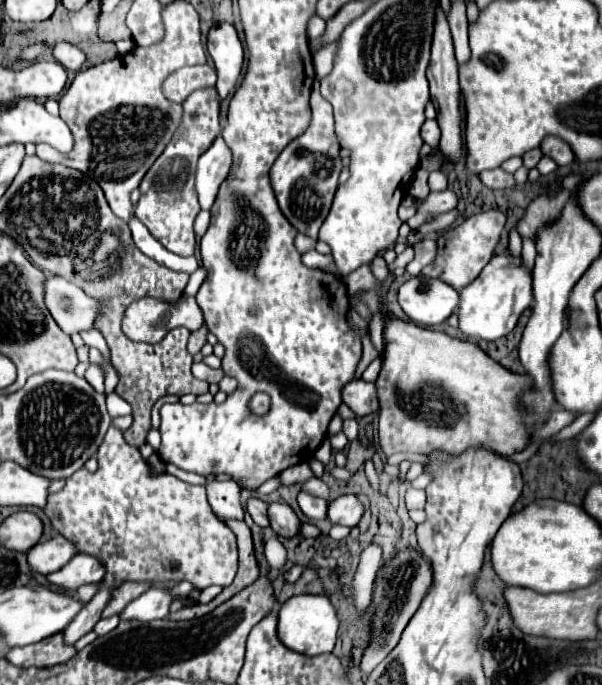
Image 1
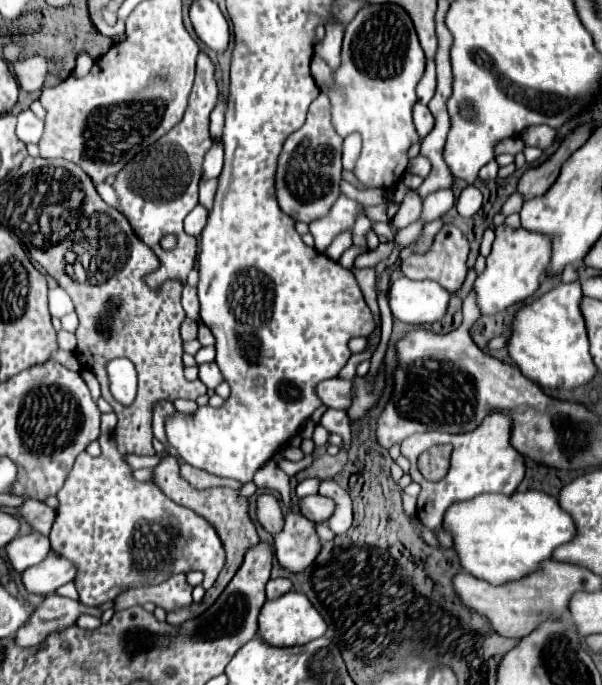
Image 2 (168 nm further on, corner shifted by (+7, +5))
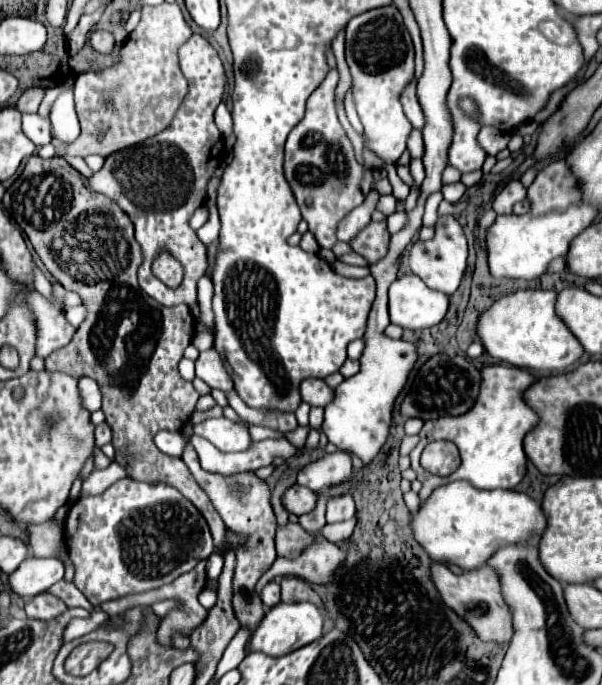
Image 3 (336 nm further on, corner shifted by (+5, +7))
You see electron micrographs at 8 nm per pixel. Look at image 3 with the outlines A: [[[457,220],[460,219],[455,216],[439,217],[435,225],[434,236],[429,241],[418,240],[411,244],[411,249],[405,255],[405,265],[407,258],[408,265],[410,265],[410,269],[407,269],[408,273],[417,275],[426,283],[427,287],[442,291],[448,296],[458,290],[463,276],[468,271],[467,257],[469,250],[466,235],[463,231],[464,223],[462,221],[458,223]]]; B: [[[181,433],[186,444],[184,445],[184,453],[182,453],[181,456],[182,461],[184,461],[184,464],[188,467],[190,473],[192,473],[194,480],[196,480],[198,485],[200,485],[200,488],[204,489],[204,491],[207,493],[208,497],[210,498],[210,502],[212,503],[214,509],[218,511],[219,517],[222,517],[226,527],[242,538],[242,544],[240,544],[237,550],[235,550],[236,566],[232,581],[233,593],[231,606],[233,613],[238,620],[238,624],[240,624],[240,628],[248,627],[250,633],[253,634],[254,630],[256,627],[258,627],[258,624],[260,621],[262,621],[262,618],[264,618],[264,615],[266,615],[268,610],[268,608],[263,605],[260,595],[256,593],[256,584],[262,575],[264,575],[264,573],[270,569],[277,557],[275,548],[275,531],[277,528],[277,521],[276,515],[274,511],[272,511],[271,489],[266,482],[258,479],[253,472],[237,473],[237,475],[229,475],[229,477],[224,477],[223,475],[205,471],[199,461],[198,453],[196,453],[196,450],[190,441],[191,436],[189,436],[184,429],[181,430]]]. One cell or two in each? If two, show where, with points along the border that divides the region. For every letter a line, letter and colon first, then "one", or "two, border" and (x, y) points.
A: one
B: one

